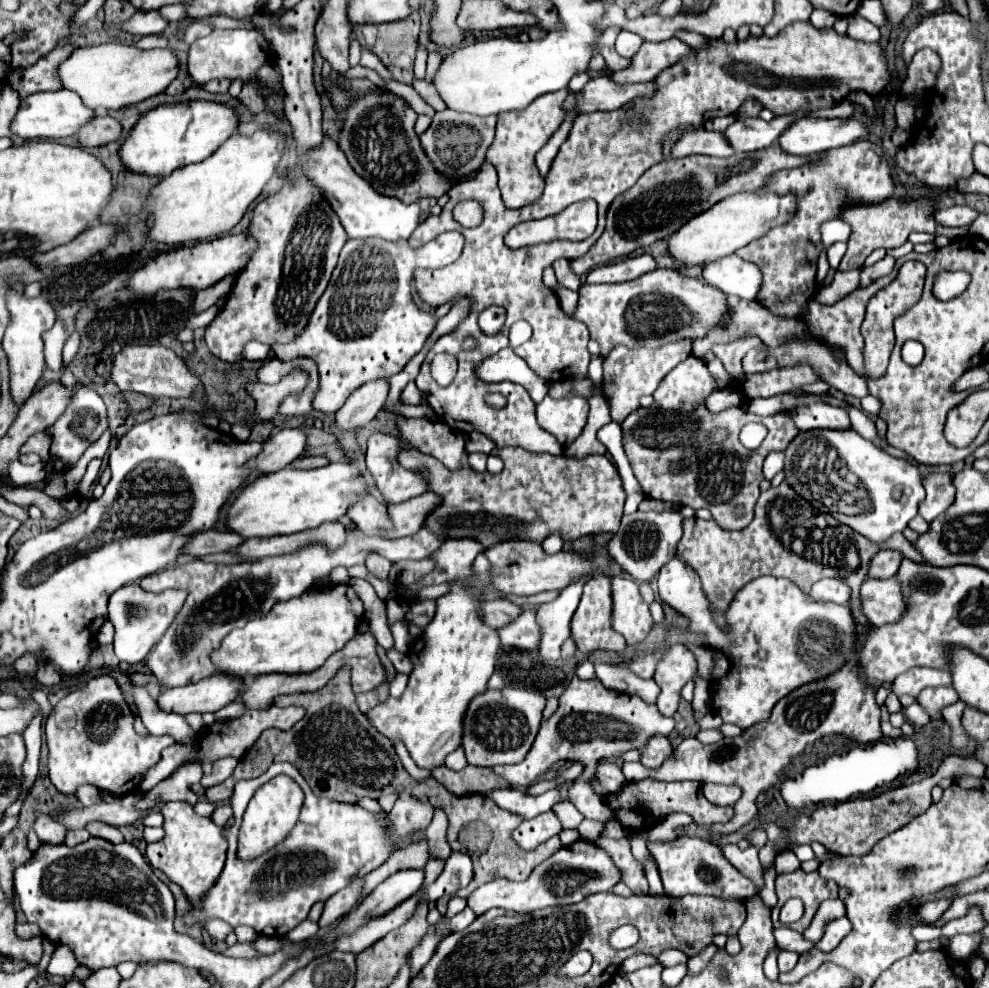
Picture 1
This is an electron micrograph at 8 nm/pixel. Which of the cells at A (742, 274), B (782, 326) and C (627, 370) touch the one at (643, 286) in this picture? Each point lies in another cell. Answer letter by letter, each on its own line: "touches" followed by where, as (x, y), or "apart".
A: touches (716, 288)
B: touches (712, 326)
C: touches (645, 347)

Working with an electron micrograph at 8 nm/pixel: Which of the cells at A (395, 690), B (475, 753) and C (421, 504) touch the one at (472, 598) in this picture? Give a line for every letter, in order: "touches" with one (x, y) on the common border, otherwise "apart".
A: touches (404, 691)
B: touches (463, 715)
C: apart

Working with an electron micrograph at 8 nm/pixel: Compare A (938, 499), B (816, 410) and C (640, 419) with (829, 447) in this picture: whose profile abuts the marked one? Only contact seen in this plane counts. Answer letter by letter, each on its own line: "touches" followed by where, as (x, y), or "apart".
A: touches (924, 495)
B: touches (827, 429)
C: touches (792, 440)

